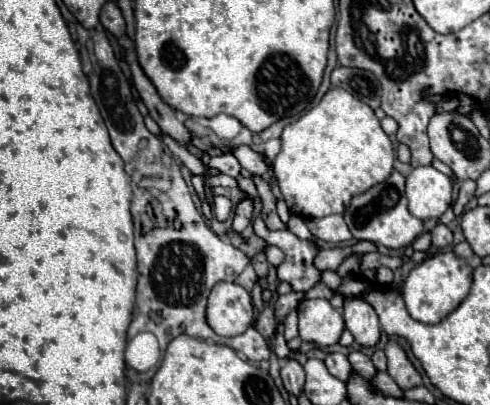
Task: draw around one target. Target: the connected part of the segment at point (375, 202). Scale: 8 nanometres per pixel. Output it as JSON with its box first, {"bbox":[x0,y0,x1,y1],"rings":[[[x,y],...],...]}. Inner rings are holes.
{"bbox":[343,171,423,249],"rings":[[[393,171],[383,183],[353,197],[353,201],[345,209],[343,217],[345,217],[345,223],[349,225],[355,239],[359,239],[359,241],[367,239],[377,245],[385,245],[389,249],[407,247],[423,233],[423,221],[413,217],[407,209],[405,177],[399,171]]]}

